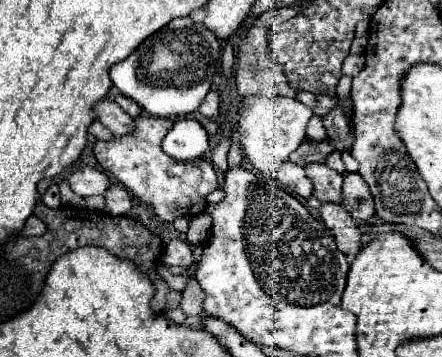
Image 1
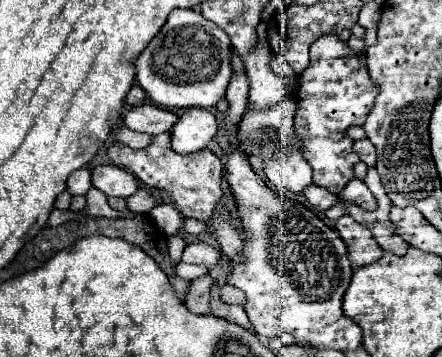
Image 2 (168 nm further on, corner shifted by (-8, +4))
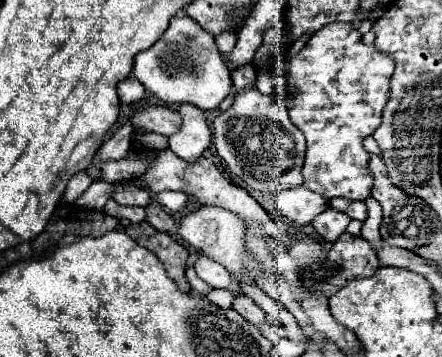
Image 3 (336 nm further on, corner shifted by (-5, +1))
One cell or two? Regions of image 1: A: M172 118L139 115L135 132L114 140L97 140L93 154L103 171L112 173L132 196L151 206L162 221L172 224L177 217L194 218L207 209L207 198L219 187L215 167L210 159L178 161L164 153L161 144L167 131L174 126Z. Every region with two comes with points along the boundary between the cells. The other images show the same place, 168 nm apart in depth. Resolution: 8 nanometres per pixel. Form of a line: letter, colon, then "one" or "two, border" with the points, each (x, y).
A: one

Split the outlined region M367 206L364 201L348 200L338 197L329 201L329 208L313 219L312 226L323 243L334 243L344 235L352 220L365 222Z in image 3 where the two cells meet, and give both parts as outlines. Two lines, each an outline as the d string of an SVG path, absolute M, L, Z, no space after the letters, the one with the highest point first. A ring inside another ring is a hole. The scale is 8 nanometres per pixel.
M338 197L329 201L329 207L334 211L345 213L352 220L365 222L367 220L367 206L364 201L348 200Z
M329 207L313 219L312 226L320 235L323 243L334 243L340 239L341 235L344 235L350 222L351 219L345 213L334 211Z

